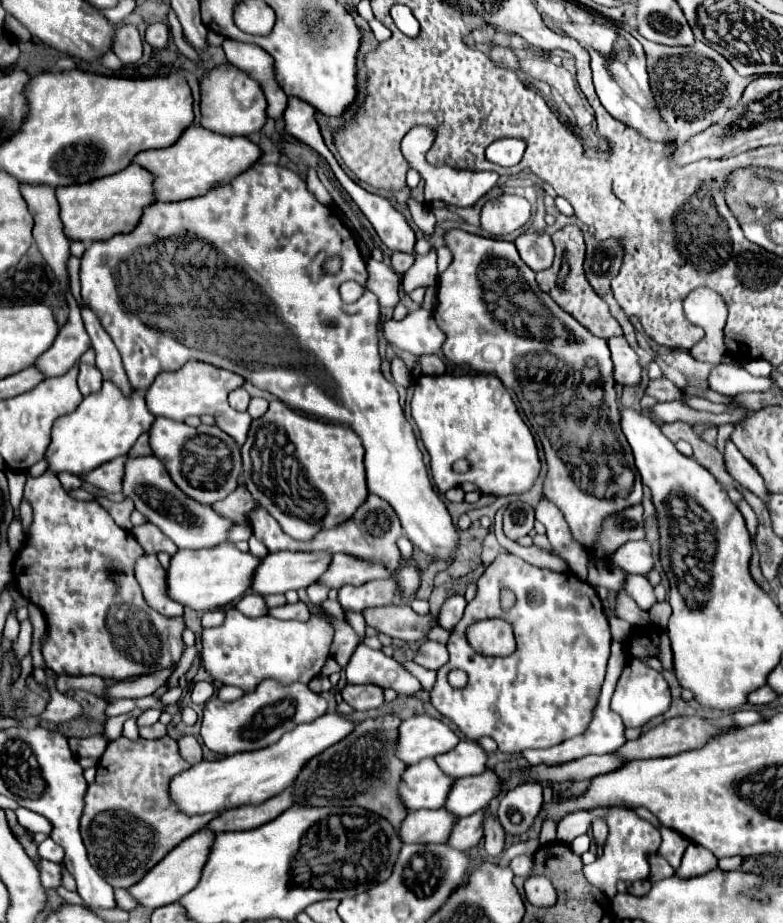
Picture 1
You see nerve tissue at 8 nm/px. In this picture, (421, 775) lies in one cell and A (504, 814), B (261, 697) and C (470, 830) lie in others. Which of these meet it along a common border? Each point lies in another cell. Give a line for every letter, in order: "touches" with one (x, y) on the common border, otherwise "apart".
A: apart
B: apart
C: apart

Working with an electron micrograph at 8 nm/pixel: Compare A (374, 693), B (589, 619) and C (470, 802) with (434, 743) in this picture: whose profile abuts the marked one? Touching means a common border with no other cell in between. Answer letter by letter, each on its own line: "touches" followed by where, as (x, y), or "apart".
A: apart
B: touches (448, 722)
C: apart

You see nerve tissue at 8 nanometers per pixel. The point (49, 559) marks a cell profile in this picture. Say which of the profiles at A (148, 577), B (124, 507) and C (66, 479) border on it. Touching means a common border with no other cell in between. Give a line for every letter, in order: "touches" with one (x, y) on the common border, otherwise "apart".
A: touches (144, 596)
B: touches (112, 517)
C: touches (61, 484)

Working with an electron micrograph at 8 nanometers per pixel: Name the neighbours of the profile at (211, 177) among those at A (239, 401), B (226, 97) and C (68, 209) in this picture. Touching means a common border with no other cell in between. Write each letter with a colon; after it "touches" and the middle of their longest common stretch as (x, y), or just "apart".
A: apart
B: touches (222, 133)
C: touches (150, 173)

